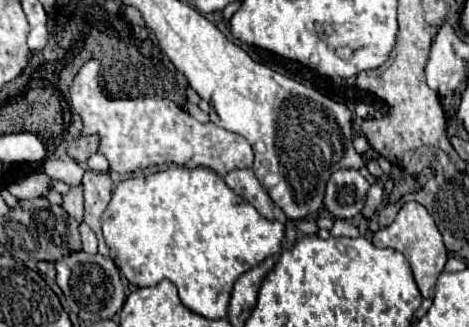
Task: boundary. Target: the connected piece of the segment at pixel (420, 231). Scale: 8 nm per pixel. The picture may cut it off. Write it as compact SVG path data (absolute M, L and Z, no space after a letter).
M406 202L400 208L396 220L388 228L378 230L372 238L372 242L378 248L394 248L394 250L402 252L406 256L406 260L410 262L410 266L412 266L412 272L414 272L414 278L416 278L416 284L418 284L418 290L420 290L422 298L432 298L434 296L434 286L436 286L438 276L444 270L444 264L448 260L448 252L446 252L442 234L438 230L434 218L428 214L428 210L422 204Z

